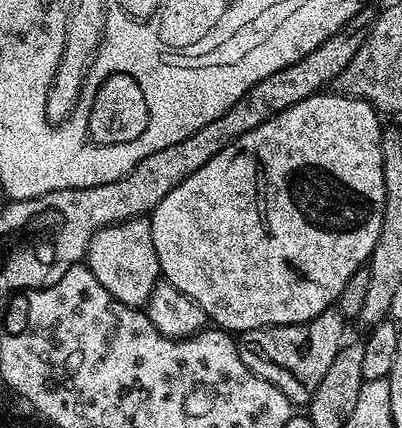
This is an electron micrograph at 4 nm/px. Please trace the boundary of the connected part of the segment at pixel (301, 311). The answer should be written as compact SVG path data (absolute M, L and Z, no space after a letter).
M323 91L314 94L308 99L304 99L300 103L296 103L292 107L288 107L284 111L280 111L272 119L260 123L260 127L240 135L238 140L233 141L232 144L225 145L220 152L212 155L212 159L208 159L208 163L204 163L204 167L200 167L200 171L192 171L192 175L188 175L179 185L172 187L172 191L168 191L168 195L164 195L164 199L160 199L158 206L149 214L148 220L150 223L150 234L152 235L152 247L156 247L156 259L158 260L161 276L172 287L184 291L184 295L188 295L188 299L195 301L206 312L207 318L217 328L227 330L234 335L249 329L259 329L265 325L302 325L303 322L310 321L311 318L322 313L323 310L331 308L337 302L340 291L344 291L344 283L348 283L351 275L357 269L363 268L364 263L369 262L372 251L380 239L380 227L384 219L384 167L382 166L382 130L384 125L383 122L380 123L378 120L380 120L378 110L373 109L366 101L361 101L355 97L344 97L337 91Z

